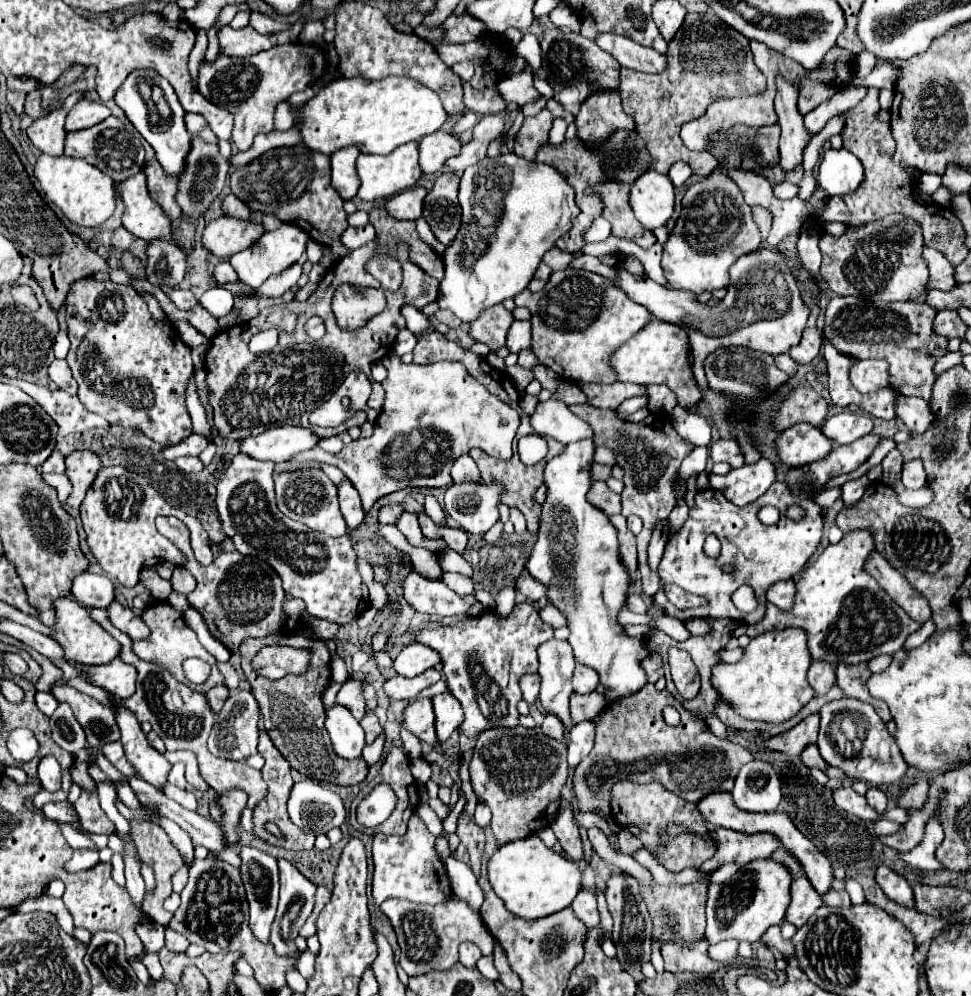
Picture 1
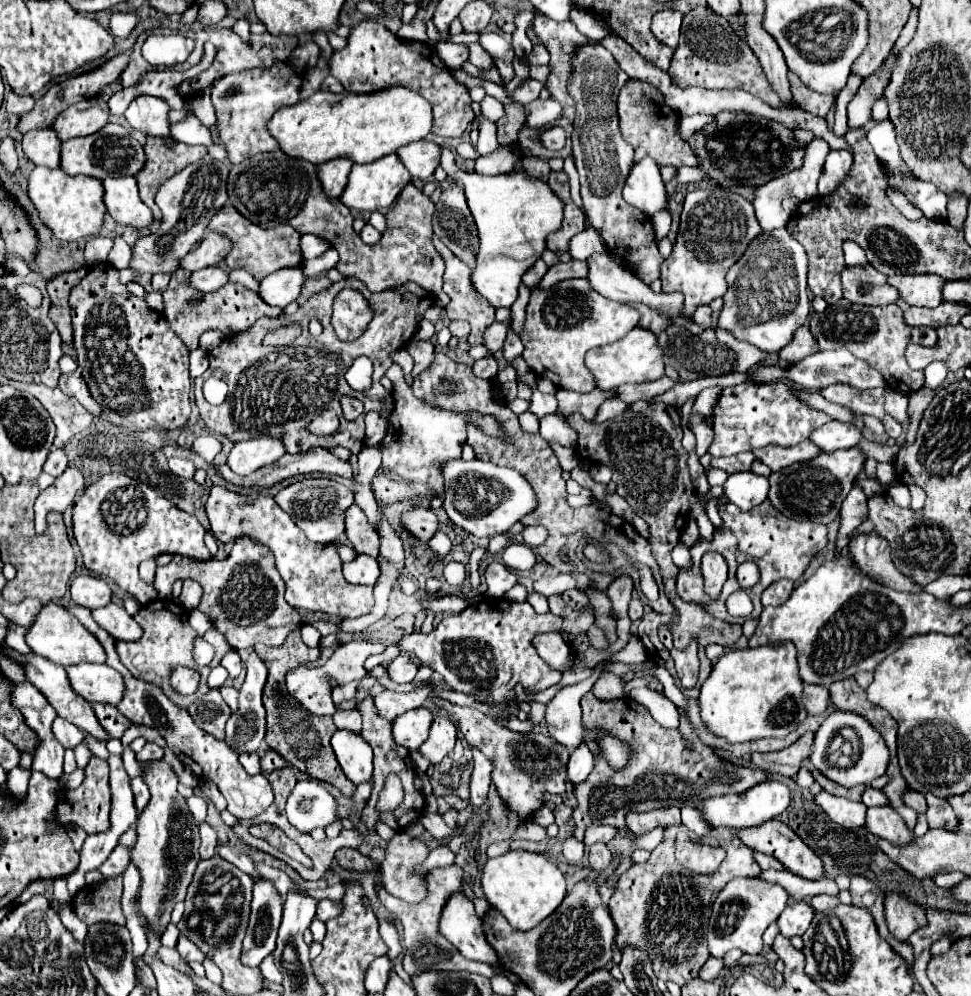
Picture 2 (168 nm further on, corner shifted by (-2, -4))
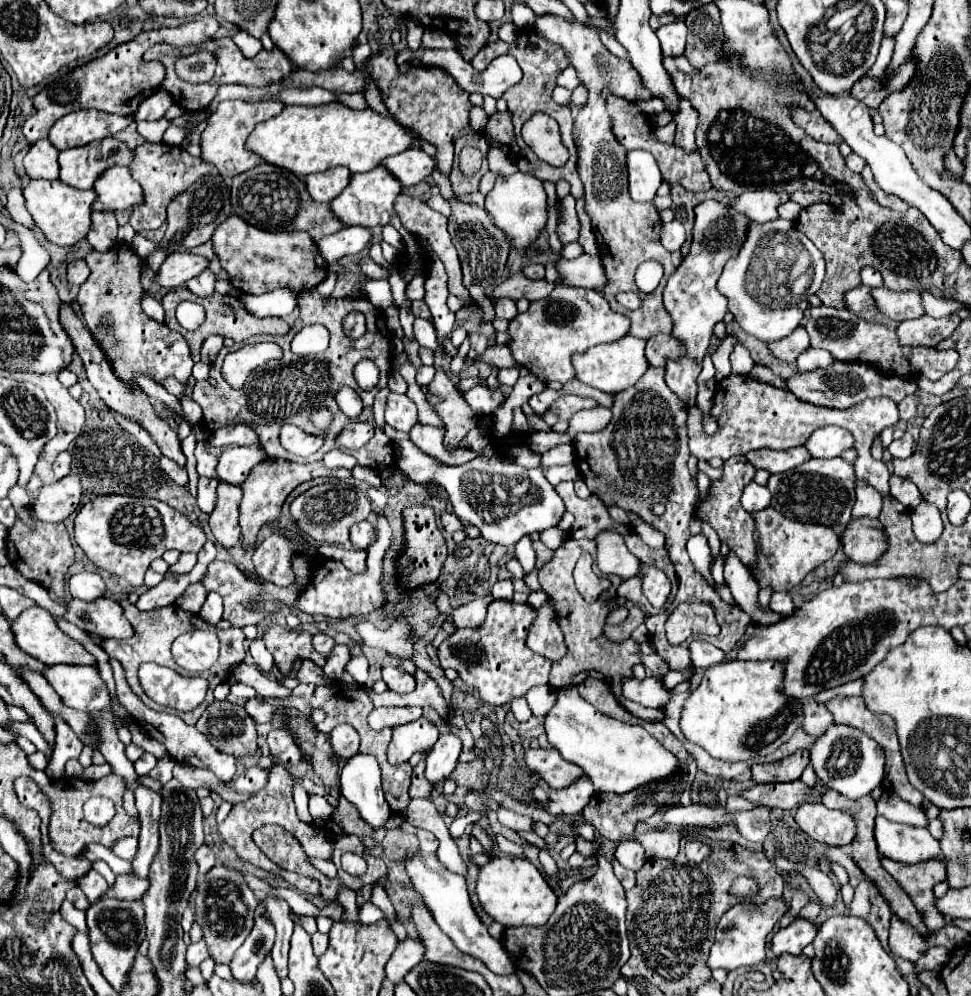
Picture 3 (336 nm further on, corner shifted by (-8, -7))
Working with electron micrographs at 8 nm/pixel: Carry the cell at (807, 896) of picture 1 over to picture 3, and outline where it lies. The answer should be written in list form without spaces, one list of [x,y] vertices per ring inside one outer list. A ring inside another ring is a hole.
[[[794,918],[790,926],[780,928],[774,938],[772,938],[772,952],[776,956],[790,952],[790,954],[800,954],[804,946],[808,946],[814,936],[816,936],[816,926],[806,920],[806,918]]]

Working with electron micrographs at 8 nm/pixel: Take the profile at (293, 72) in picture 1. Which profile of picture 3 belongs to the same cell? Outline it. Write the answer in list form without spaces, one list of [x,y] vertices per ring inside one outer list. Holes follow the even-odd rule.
[[[224,100],[218,104],[216,112],[208,118],[208,126],[202,132],[202,160],[212,162],[222,176],[236,176],[240,172],[246,172],[262,162],[262,158],[256,152],[250,152],[246,148],[246,140],[252,134],[254,126],[260,122],[280,114],[284,110],[282,102],[268,100],[262,104],[244,104],[242,100]]]

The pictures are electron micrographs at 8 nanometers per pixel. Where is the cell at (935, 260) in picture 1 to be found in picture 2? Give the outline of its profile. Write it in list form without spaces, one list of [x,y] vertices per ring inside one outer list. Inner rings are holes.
[[[894,275],[888,277],[888,285],[894,285],[894,289],[898,289],[900,299],[906,305],[932,309],[942,303],[944,279],[938,275]]]

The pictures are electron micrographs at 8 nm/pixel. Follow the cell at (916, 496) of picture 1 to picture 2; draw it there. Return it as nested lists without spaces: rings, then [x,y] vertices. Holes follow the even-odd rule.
[[[892,485],[888,491],[886,491],[888,495],[892,493],[892,499],[894,499],[894,503],[898,505],[898,507],[908,507],[910,505],[910,491],[906,489],[906,485]]]

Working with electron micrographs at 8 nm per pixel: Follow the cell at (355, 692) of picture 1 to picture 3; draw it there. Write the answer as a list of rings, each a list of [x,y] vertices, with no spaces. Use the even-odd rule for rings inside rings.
[[[340,724],[330,734],[332,734],[332,748],[340,758],[346,760],[348,756],[354,756],[358,752],[360,736],[350,724]]]

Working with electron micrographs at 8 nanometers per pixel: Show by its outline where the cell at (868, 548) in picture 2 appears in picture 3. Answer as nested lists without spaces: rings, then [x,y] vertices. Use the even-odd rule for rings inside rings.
[[[850,520],[842,532],[844,554],[856,564],[874,564],[888,550],[888,536],[880,520]]]

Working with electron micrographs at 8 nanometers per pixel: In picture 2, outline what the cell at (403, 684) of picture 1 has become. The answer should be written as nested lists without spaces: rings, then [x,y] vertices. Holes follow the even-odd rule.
[[[418,689],[412,693],[394,693],[394,691],[382,691],[374,697],[374,707],[380,717],[394,721],[398,715],[420,707],[430,697],[428,689]]]

